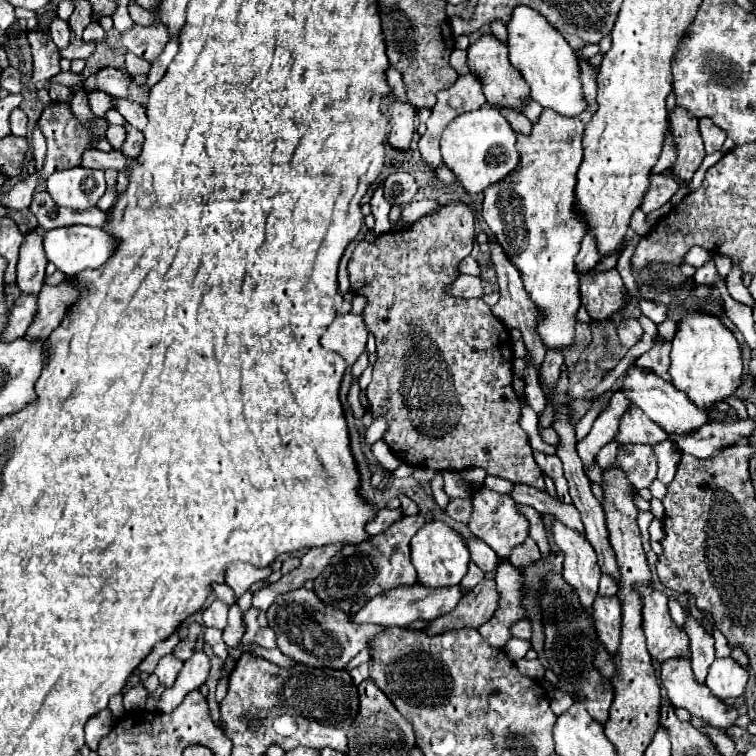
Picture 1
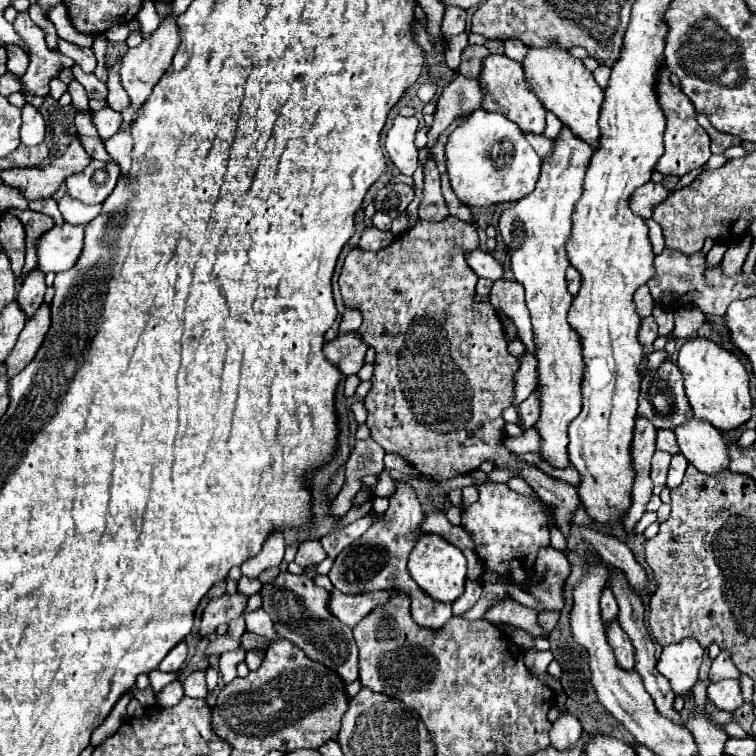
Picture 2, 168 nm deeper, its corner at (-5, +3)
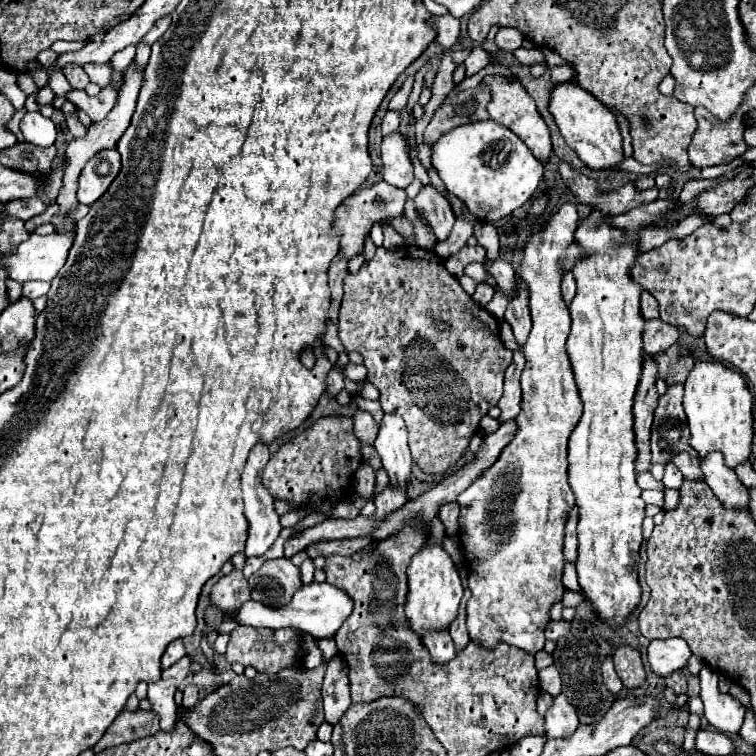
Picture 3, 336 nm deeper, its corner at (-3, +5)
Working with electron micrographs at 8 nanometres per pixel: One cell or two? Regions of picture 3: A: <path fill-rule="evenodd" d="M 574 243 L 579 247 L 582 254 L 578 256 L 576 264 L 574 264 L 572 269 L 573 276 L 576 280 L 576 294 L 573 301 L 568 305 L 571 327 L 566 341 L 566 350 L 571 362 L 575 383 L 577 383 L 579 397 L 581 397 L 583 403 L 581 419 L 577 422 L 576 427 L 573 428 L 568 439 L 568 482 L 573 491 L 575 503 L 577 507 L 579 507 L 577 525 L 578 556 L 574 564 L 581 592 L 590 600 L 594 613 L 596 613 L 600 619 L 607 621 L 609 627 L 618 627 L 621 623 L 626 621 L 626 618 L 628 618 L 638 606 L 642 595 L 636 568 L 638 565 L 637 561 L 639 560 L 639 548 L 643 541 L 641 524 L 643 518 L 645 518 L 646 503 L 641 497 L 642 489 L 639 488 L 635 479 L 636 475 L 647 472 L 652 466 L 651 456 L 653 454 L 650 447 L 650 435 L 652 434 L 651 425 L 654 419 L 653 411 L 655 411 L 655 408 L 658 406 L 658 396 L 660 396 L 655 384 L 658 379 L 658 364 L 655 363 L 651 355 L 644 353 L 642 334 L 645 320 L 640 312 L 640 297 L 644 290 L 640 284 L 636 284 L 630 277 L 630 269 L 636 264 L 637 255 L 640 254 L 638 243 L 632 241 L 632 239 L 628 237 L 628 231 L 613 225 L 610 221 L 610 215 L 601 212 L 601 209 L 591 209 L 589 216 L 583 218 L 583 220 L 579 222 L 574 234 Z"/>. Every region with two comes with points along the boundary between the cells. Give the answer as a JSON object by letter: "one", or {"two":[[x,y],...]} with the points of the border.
{"A":{"two":[[644,353],[631,409],[634,446],[636,448],[636,474]]}}

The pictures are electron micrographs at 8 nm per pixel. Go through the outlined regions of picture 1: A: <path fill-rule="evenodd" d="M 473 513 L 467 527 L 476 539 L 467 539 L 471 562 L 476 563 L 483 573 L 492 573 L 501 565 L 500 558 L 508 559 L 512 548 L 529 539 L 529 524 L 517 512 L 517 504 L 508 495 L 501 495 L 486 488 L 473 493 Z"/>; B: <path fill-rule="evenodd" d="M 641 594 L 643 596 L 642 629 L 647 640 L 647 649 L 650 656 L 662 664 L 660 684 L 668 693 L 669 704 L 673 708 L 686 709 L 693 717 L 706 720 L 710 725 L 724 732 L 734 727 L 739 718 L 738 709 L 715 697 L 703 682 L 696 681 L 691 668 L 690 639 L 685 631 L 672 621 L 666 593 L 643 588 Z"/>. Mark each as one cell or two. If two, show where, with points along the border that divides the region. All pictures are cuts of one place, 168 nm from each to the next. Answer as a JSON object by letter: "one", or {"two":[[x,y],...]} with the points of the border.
{"A":{"two":[[476,538],[483,540],[499,559]]},"B":{"two":[[690,660],[670,659],[662,664]]}}

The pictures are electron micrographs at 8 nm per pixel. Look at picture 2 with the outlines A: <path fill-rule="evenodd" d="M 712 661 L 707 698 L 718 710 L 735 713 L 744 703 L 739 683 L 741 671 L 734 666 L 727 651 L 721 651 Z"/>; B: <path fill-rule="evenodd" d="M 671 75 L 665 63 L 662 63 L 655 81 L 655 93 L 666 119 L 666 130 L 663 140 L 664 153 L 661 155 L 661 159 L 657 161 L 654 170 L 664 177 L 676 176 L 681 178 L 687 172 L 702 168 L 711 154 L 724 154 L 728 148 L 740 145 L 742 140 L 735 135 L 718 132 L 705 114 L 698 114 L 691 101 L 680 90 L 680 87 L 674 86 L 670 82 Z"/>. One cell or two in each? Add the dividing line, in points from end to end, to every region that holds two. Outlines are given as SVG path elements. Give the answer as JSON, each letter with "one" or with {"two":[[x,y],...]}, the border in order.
{"A":{"two":[[738,680],[725,678],[710,683]]},"B":{"two":[[698,114],[696,121],[708,136],[709,150],[712,153]]}}

